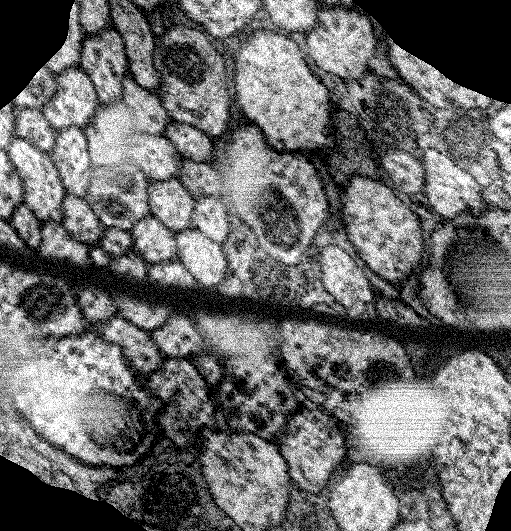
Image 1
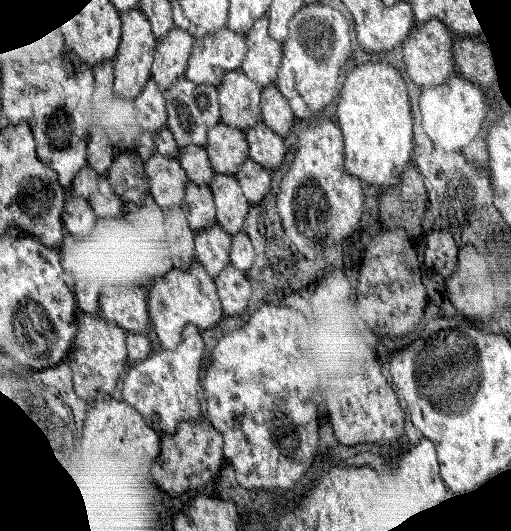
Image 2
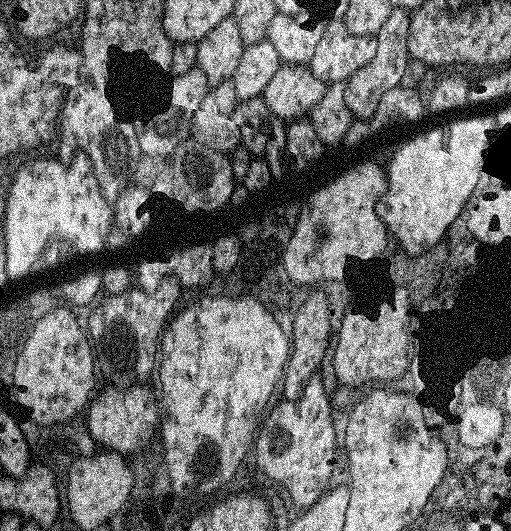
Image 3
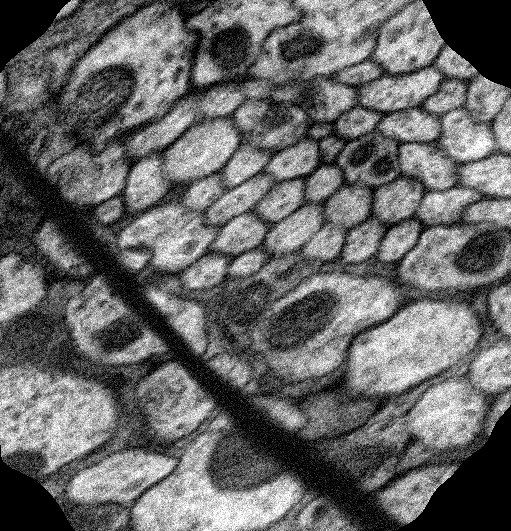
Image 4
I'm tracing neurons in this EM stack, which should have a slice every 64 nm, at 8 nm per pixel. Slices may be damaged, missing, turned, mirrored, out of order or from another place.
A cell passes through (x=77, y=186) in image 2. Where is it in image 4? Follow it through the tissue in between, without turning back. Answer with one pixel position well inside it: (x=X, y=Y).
(x=254, y=89)

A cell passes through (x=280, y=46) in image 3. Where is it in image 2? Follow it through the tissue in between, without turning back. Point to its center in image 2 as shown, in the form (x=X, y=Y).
(x=202, y=11)

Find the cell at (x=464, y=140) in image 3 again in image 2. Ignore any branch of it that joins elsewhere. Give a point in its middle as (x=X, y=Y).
(x=428, y=53)

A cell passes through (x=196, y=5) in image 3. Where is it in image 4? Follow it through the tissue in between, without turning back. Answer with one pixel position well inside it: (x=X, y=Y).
(x=410, y=40)

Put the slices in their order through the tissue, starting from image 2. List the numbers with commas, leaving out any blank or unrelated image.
2, 4, 1, 3

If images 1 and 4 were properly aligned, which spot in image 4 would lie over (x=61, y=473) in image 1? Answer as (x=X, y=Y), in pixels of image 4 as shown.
(x=73, y=36)

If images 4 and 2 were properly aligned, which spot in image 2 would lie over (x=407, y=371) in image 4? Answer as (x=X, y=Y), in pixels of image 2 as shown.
(x=397, y=139)

